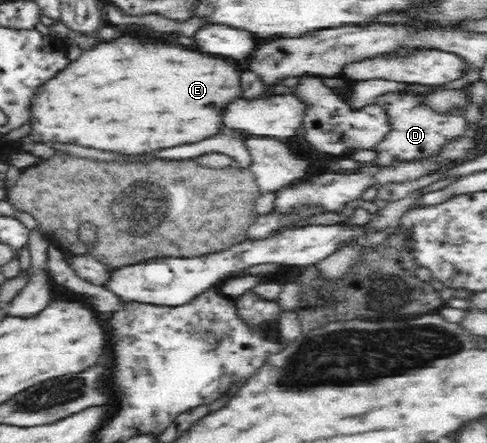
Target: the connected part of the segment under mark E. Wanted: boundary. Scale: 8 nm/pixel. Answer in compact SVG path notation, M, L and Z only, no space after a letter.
M128 36L84 52L52 80L50 86L38 90L42 90L42 98L38 98L38 122L34 122L32 130L34 138L62 140L124 154L174 148L216 136L224 126L224 108L242 96L242 70L234 62L174 44L158 44L140 38L132 38L130 42Z

